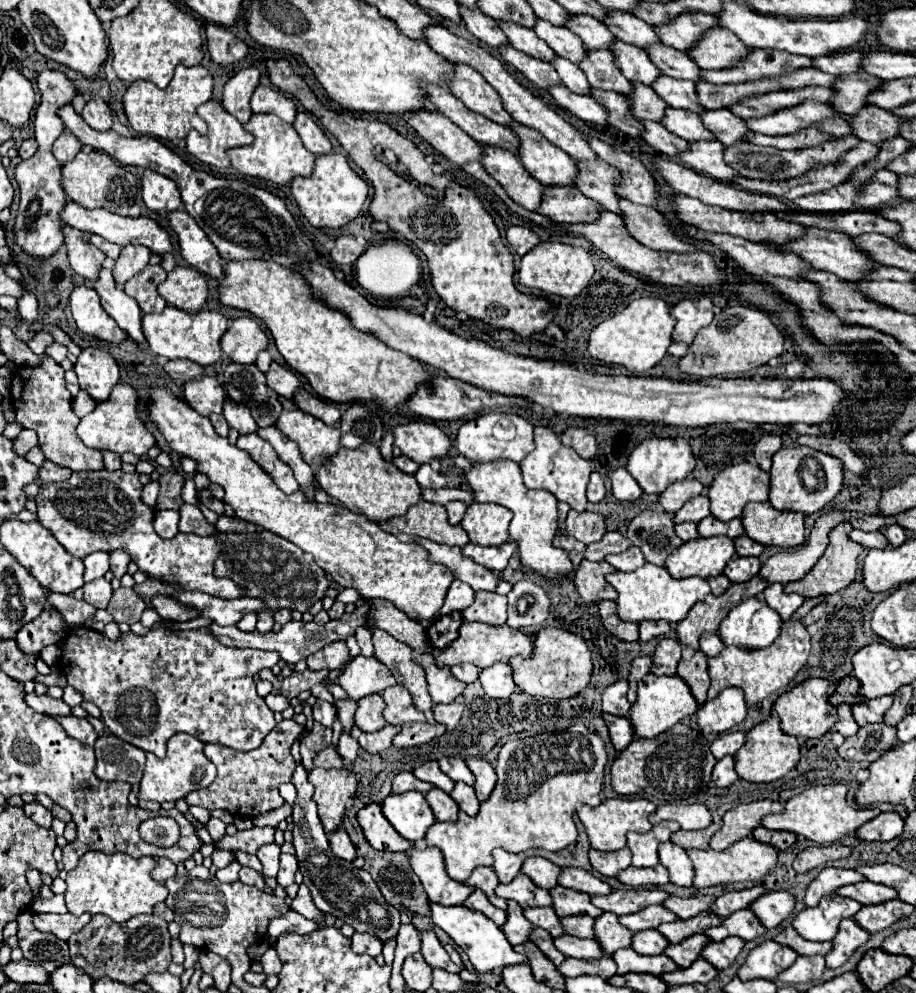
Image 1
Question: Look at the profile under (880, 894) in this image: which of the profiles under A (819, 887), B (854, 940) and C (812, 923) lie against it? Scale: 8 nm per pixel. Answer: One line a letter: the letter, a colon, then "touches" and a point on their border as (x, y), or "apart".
A: touches (848, 884)
B: apart
C: touches (849, 897)

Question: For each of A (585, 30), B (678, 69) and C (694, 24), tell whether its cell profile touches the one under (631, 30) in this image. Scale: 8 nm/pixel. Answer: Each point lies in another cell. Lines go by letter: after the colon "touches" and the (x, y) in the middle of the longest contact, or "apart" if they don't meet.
A: touches (608, 29)
B: touches (650, 43)
C: touches (656, 33)

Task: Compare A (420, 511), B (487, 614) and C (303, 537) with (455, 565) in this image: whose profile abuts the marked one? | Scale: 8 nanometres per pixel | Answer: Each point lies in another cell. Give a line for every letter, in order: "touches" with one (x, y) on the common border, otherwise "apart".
A: touches (440, 543)
B: touches (484, 590)
C: touches (432, 561)

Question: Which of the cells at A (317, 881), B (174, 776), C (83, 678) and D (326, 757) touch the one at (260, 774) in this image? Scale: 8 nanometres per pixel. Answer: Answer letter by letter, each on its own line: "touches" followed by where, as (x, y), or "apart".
A: touches (293, 772)
B: touches (215, 776)
C: touches (242, 750)
D: apart

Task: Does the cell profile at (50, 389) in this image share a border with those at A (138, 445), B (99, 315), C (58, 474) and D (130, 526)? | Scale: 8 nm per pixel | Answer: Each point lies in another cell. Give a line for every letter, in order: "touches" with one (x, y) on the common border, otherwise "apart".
A: touches (83, 441)
B: apart
C: touches (60, 465)
D: touches (88, 470)

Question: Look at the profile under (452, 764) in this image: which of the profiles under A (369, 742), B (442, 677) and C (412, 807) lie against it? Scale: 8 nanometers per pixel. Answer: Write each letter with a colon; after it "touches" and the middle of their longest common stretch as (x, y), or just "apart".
A: apart
B: apart
C: apart

